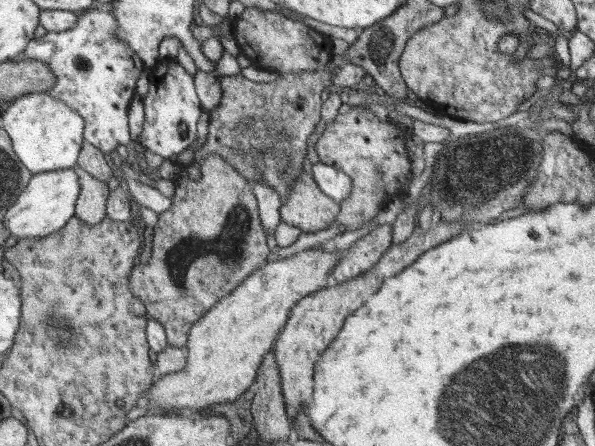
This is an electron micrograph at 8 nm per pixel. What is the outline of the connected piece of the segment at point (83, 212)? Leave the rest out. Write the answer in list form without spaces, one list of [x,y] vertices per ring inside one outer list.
[[[78,164],[71,168],[80,175],[79,185],[81,185],[80,197],[74,215],[89,225],[102,223],[104,217],[107,216],[108,185],[104,181],[99,181],[89,175]]]

